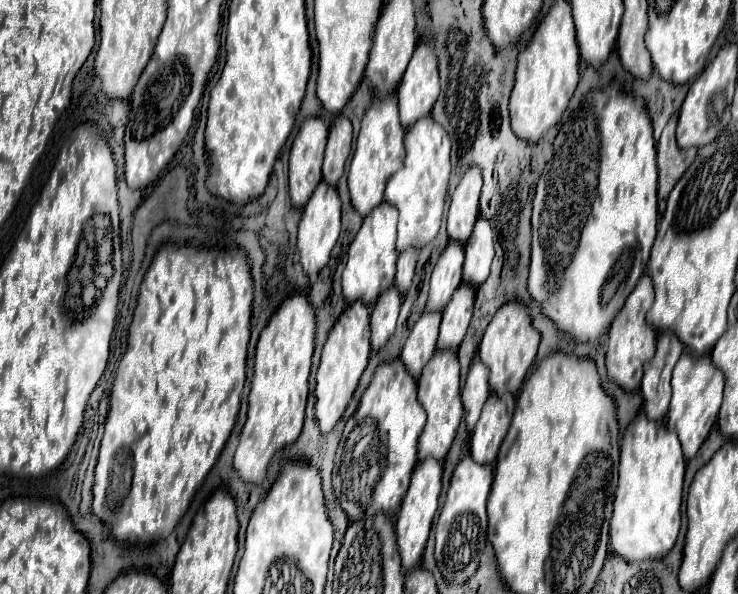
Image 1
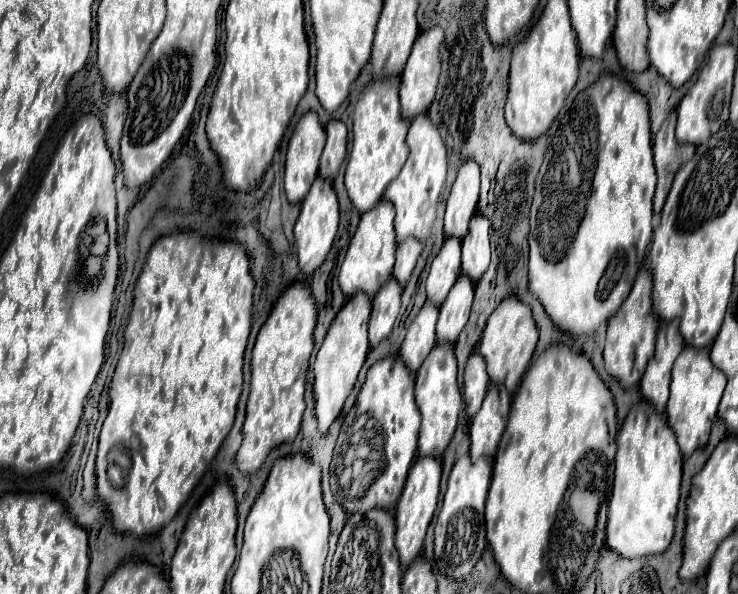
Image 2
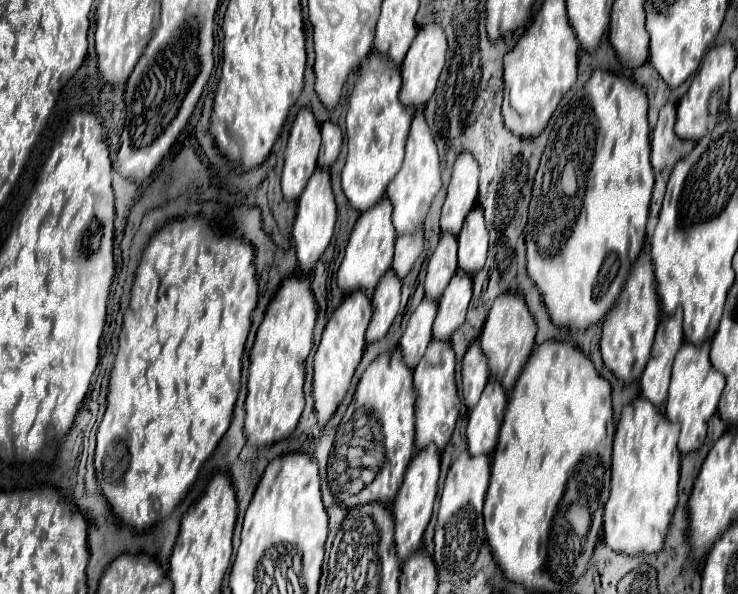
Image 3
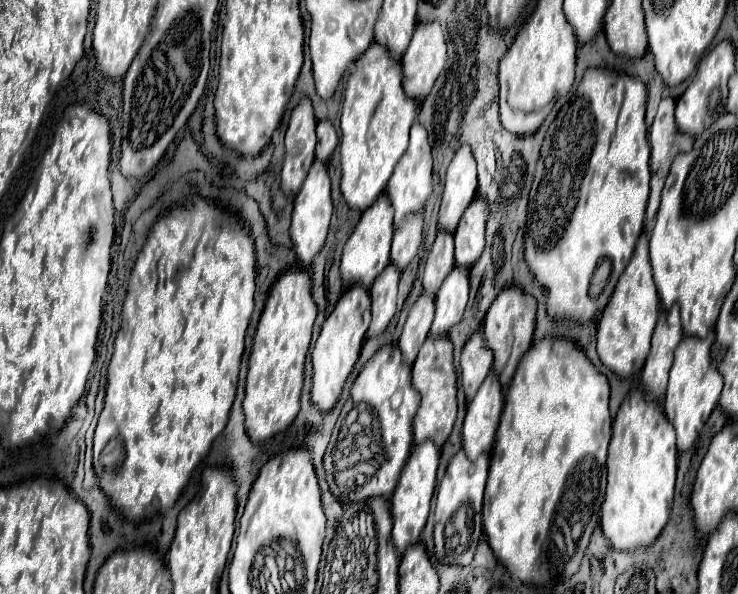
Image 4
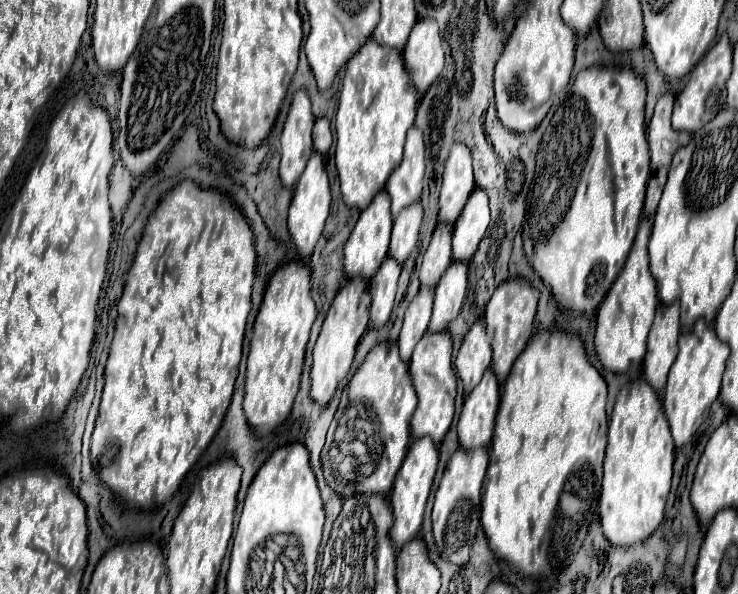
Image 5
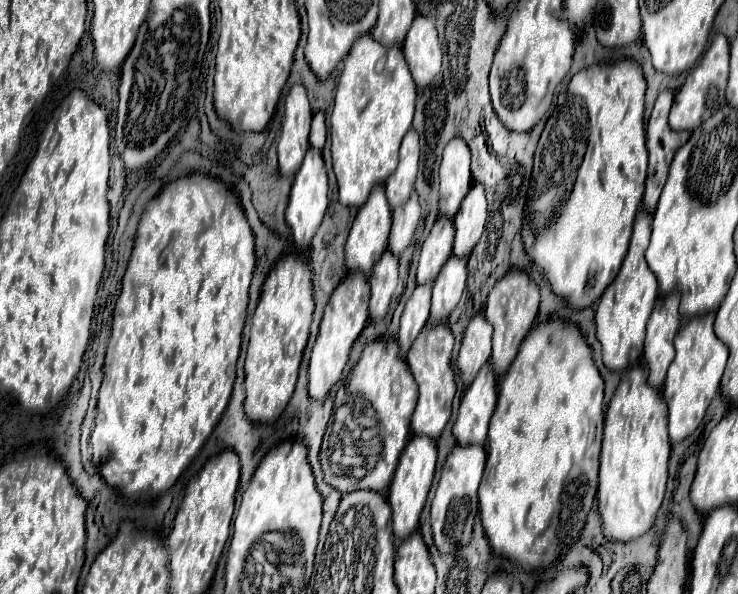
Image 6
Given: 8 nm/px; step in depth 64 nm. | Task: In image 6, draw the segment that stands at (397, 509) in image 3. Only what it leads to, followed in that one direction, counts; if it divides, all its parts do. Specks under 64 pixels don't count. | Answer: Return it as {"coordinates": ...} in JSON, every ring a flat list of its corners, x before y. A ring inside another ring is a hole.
{"coordinates":[[412,436,404,452,400,454,396,472,392,476,392,484,388,488,388,502,392,506,392,532,398,542,408,538,418,528,418,518,434,478,434,468,436,468,436,442,428,436]]}

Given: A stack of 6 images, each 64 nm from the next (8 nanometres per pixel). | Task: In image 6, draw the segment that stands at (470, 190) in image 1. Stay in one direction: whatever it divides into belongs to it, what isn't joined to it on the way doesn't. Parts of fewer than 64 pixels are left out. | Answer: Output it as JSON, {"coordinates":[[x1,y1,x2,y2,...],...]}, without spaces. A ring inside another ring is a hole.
{"coordinates":[[456,136,452,138,442,154,440,164,440,214,454,218,462,198,470,190,470,148]]}

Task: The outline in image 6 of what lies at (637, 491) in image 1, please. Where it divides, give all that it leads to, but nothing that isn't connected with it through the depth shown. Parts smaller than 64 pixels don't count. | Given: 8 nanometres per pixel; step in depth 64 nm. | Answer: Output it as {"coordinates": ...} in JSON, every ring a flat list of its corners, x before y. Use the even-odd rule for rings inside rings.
{"coordinates":[[646,366,630,368,610,404,604,418,604,438,600,452,600,484,598,484,598,512,608,540,628,542,646,534,662,504,668,480,668,438,666,404,656,388,648,384]]}

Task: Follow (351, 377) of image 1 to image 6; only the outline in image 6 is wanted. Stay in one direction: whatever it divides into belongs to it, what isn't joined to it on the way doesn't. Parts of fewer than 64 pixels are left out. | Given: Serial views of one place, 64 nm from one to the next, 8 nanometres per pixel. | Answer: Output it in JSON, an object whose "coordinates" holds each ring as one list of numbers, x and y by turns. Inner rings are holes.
{"coordinates":[[348,272,348,276,332,292,324,308,320,334,314,342,312,356,310,356,310,368,308,368,308,380,310,380,308,390,314,400,324,400,330,388,340,380,350,348,354,340,358,338,358,334,362,332,362,328,366,326,368,302,370,302,370,286,368,286,368,278,362,272]]}

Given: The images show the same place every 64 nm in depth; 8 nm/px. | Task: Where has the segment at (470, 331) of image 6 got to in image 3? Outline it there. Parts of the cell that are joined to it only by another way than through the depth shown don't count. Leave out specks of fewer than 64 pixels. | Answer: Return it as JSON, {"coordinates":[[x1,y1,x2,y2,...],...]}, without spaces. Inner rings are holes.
{"coordinates":[[474,340,462,360,462,386,464,386,464,402,468,408,472,408,484,386,488,382,488,358,480,348,480,342]]}

